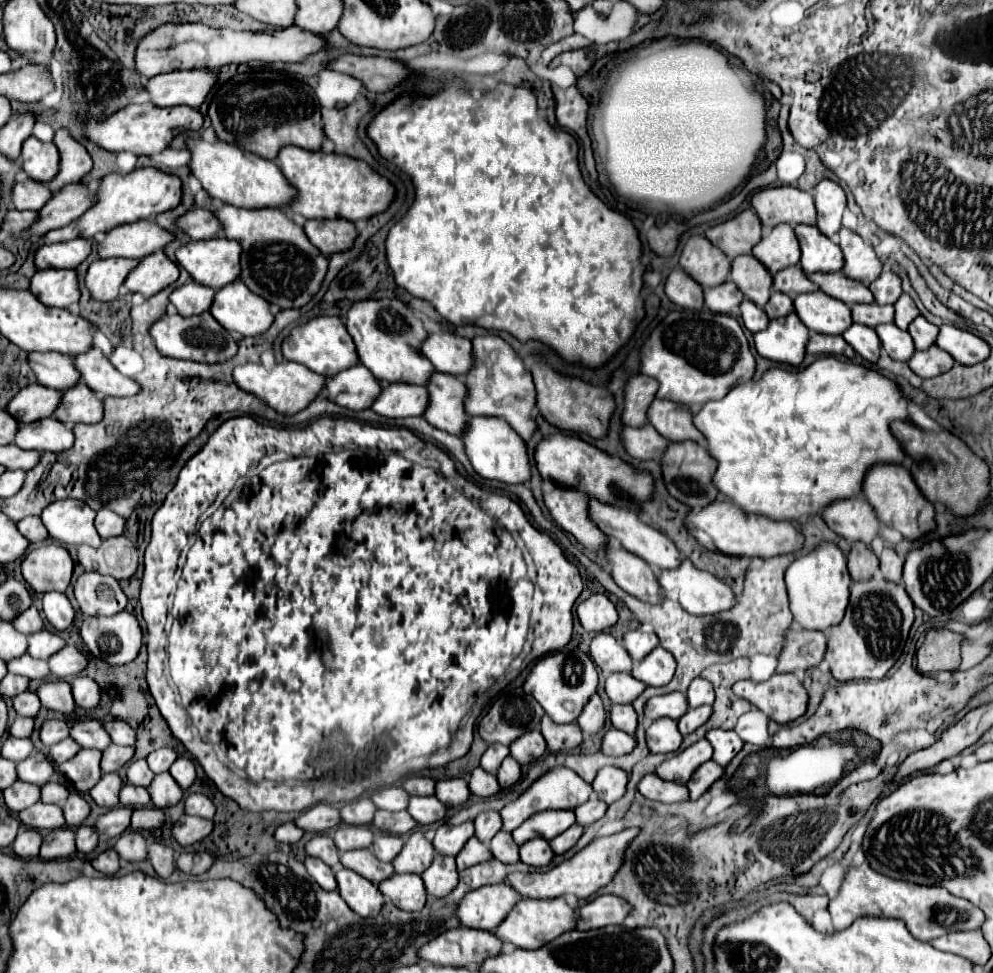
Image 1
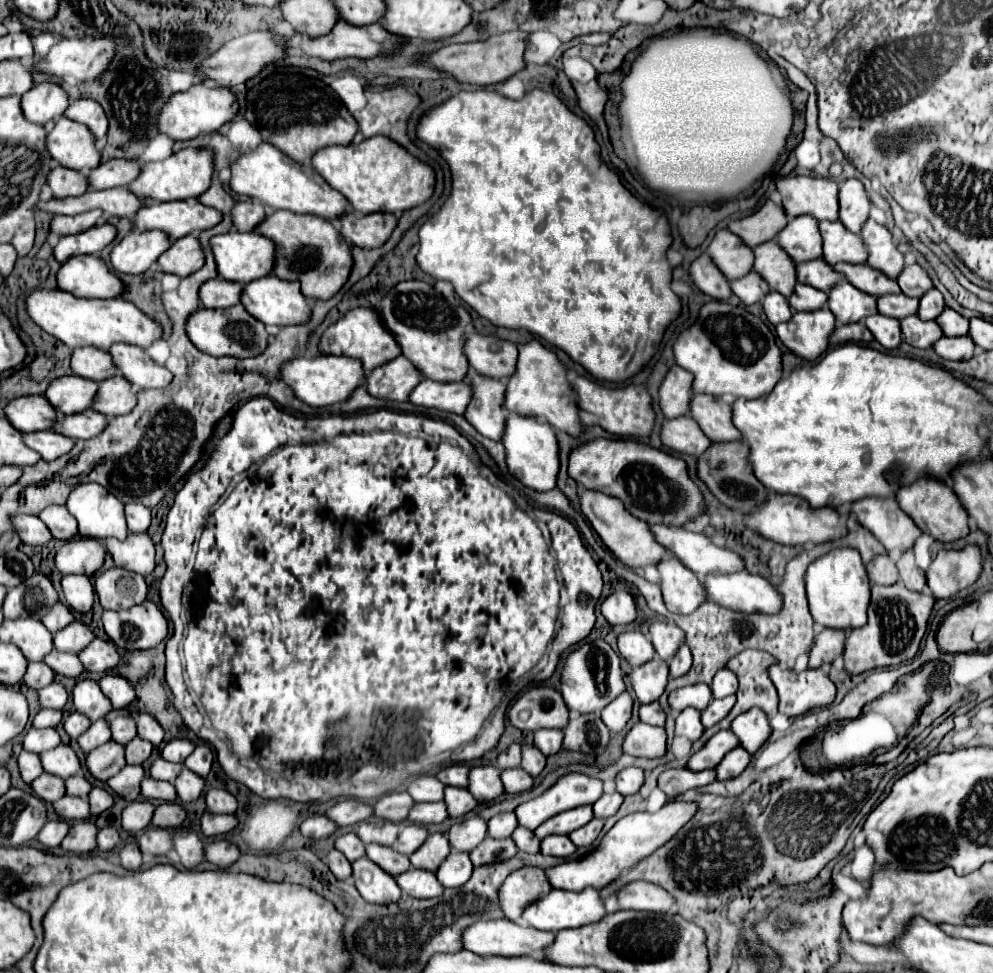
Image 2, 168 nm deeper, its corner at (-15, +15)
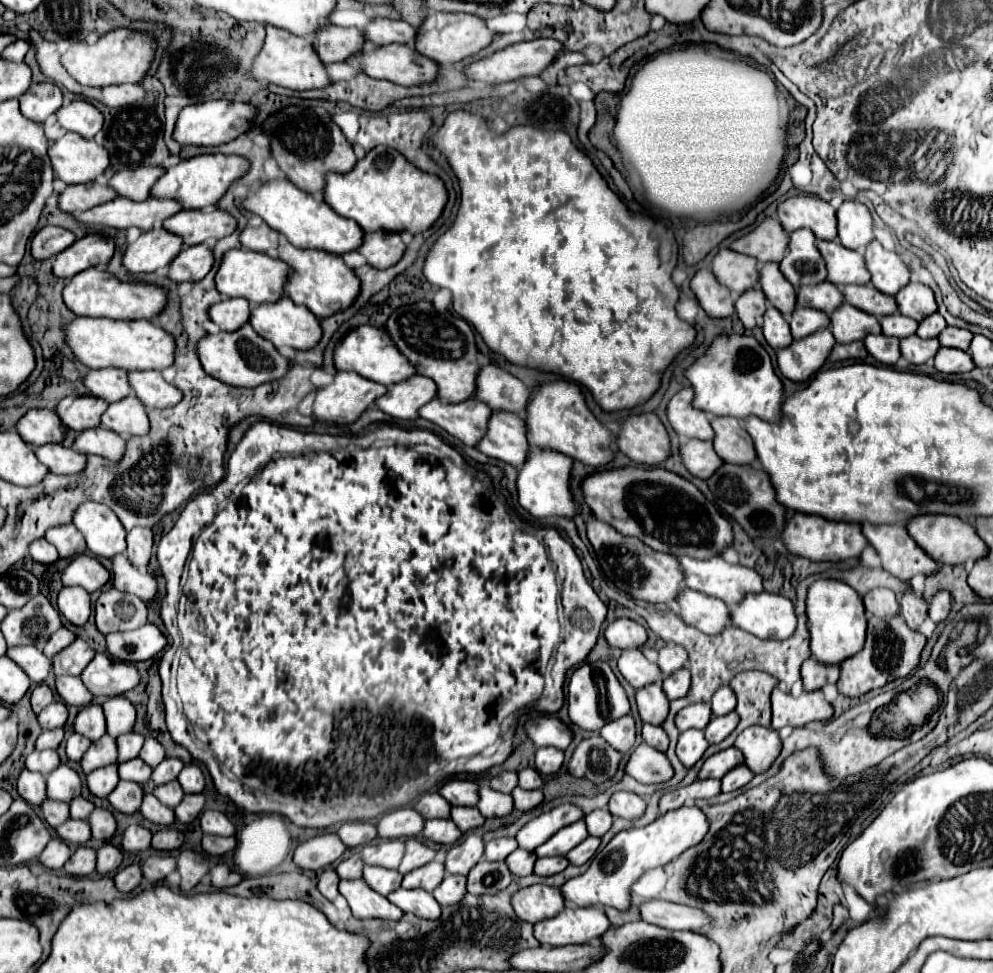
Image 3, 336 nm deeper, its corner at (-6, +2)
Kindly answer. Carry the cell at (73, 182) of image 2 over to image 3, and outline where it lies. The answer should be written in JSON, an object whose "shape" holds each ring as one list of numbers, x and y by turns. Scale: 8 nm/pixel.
{"shape":[[83,183,83,185,67,185,65,191,59,195,59,209,65,213,87,211,95,205,115,199,111,187,99,183]]}

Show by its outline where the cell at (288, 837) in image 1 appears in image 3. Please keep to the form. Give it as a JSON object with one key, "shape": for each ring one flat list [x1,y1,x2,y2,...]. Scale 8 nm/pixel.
{"shape":[[325,833,299,843,293,853,293,861,301,869,317,871,337,861,345,849,347,847,341,843,341,839,335,833]]}

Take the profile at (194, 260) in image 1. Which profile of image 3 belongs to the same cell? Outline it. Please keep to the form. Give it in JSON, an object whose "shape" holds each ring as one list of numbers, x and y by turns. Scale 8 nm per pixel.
{"shape":[[241,247,241,249,231,249,223,255,219,271,215,275,215,285,223,297,243,297,251,305,259,305,283,297,283,283,287,281,287,275,289,269,287,265,283,265,281,259,273,259,259,251,249,251]]}

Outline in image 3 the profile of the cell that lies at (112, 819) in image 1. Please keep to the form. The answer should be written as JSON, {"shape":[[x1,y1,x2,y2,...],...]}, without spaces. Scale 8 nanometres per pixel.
{"shape":[[129,825,123,833,123,839,121,839,121,847,125,851,143,851,151,845,151,831,141,827,141,825]]}

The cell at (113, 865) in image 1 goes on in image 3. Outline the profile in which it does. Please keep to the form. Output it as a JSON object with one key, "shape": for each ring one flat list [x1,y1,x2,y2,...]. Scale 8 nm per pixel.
{"shape":[[133,863,133,865,127,865,127,867,119,869,119,871,113,875,113,881,115,881,115,885,117,885,119,891,129,893,129,891,133,891,133,889,139,885,141,877,143,877,141,867]]}

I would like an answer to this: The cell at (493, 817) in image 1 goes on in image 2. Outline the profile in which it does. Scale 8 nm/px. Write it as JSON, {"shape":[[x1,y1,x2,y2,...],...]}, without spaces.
{"shape":[[512,812,506,814,498,814,488,822,488,836,492,838,510,838,512,832,516,830,518,820]]}

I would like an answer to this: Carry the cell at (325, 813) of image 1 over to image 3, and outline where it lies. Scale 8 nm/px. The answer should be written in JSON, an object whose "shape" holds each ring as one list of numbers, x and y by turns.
{"shape":[[347,821,337,829,337,835,347,847,357,847,373,841,377,837,377,829,367,821]]}

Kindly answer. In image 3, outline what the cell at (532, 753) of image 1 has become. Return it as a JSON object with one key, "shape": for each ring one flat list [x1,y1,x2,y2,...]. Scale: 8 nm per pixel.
{"shape":[[541,747,535,753,535,767,543,775,553,775,563,765,563,751,555,747]]}

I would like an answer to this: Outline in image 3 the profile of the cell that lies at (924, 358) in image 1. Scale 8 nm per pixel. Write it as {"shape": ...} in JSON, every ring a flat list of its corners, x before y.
{"shape":[[941,347,939,353,935,355,935,369,941,373,965,373,965,371,971,371,973,367,975,363,971,355,959,349]]}

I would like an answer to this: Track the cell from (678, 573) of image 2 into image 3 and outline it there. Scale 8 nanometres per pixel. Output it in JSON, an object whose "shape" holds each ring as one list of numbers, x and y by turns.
{"shape":[[683,589,683,591,679,591,675,601,681,607,681,611,677,613,679,619,683,619,687,625,691,625,703,633,717,635,727,625,729,609,723,601,719,601,715,597,703,595,699,591]]}

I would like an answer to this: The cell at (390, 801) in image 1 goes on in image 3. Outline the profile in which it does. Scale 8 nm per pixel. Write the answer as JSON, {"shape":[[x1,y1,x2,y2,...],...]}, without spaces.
{"shape":[[425,793,419,797,419,801,413,805,413,809,419,815,423,815,425,819,433,819,433,817,447,819,451,805,439,793]]}

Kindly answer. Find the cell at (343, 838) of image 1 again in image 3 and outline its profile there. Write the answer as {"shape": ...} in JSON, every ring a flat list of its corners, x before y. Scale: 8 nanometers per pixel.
{"shape":[[379,839,367,845,361,845,361,857,365,865,379,865,387,869,397,869,403,857,403,841,401,839]]}

